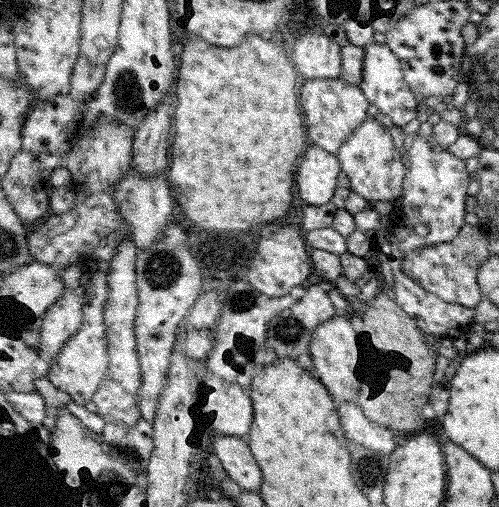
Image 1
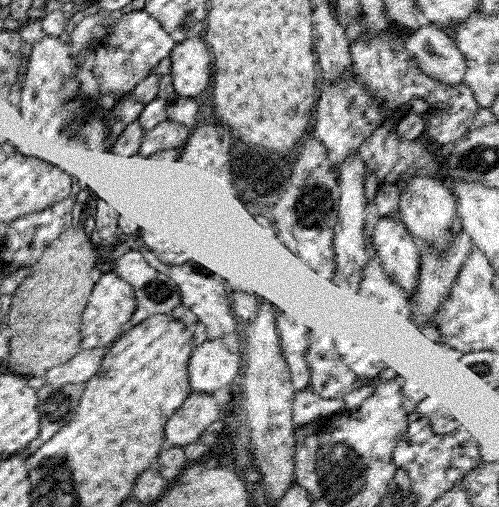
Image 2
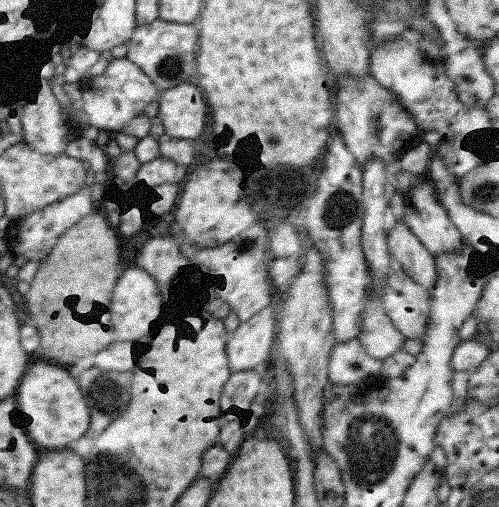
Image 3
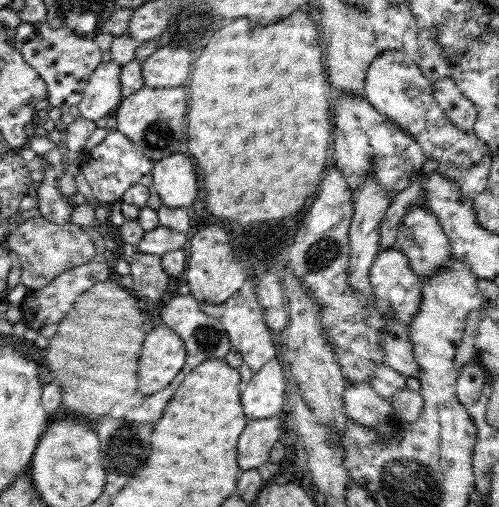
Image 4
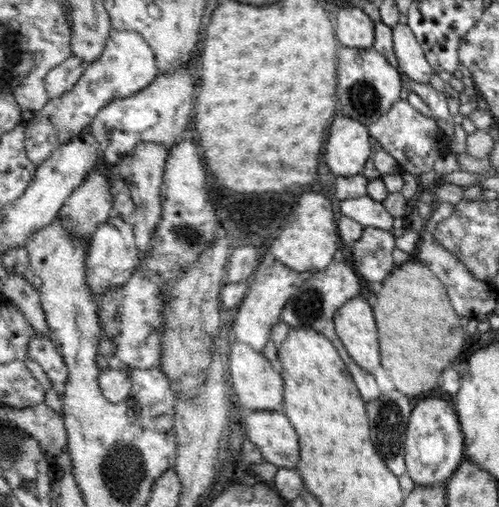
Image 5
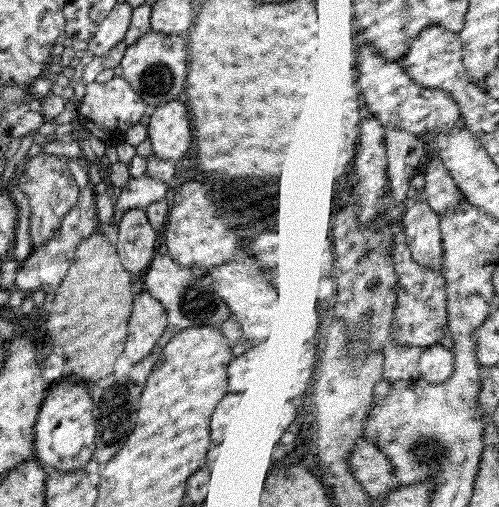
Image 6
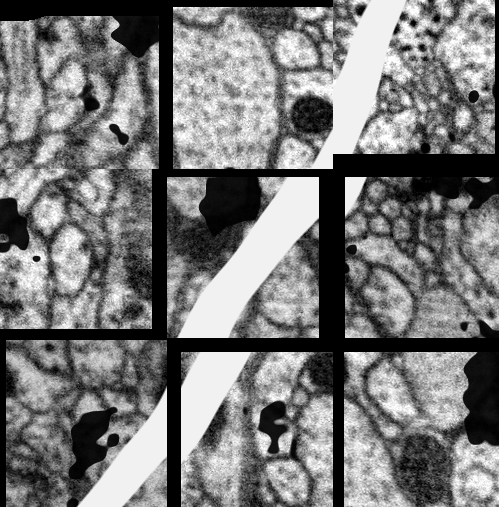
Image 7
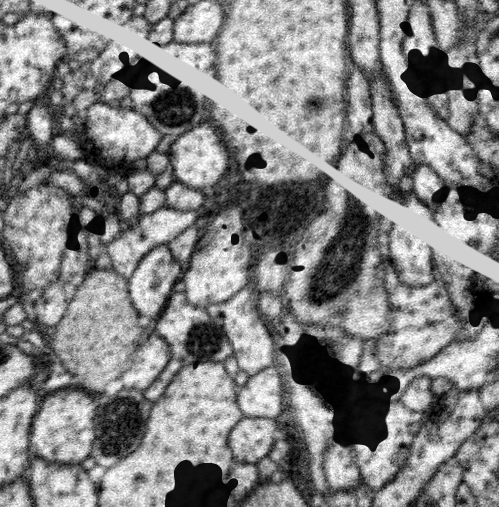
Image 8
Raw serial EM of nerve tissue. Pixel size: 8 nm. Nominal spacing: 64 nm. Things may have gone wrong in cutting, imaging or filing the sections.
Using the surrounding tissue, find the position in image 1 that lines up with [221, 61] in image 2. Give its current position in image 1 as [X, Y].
[284, 168]

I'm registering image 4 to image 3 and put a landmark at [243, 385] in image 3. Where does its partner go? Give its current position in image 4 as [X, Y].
[259, 432]

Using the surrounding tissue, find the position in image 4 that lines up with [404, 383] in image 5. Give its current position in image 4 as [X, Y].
[108, 402]

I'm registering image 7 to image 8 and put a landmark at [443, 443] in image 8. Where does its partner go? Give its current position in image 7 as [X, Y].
[55, 459]

